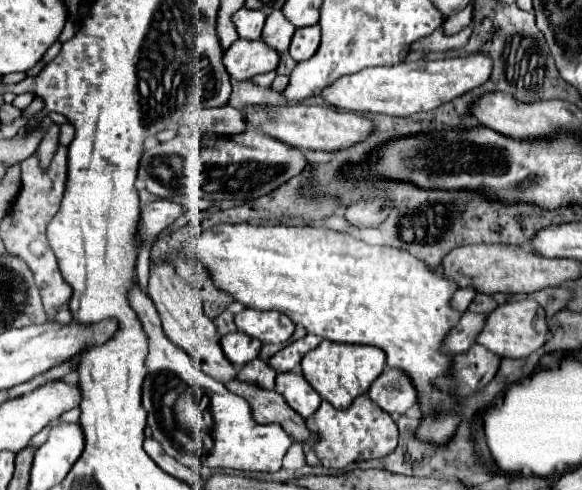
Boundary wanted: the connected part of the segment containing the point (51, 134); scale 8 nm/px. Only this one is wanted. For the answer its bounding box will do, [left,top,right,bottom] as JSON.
[36,125,60,171]

